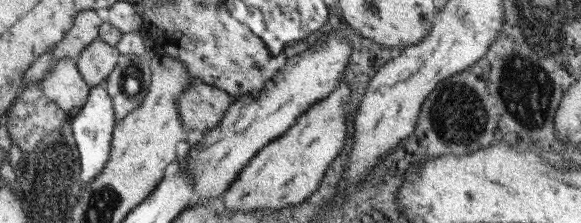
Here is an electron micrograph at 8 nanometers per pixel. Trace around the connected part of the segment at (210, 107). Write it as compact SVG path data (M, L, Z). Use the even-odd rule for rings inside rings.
M194 81L178 97L178 114L187 130L212 130L230 108L234 97L214 85Z

